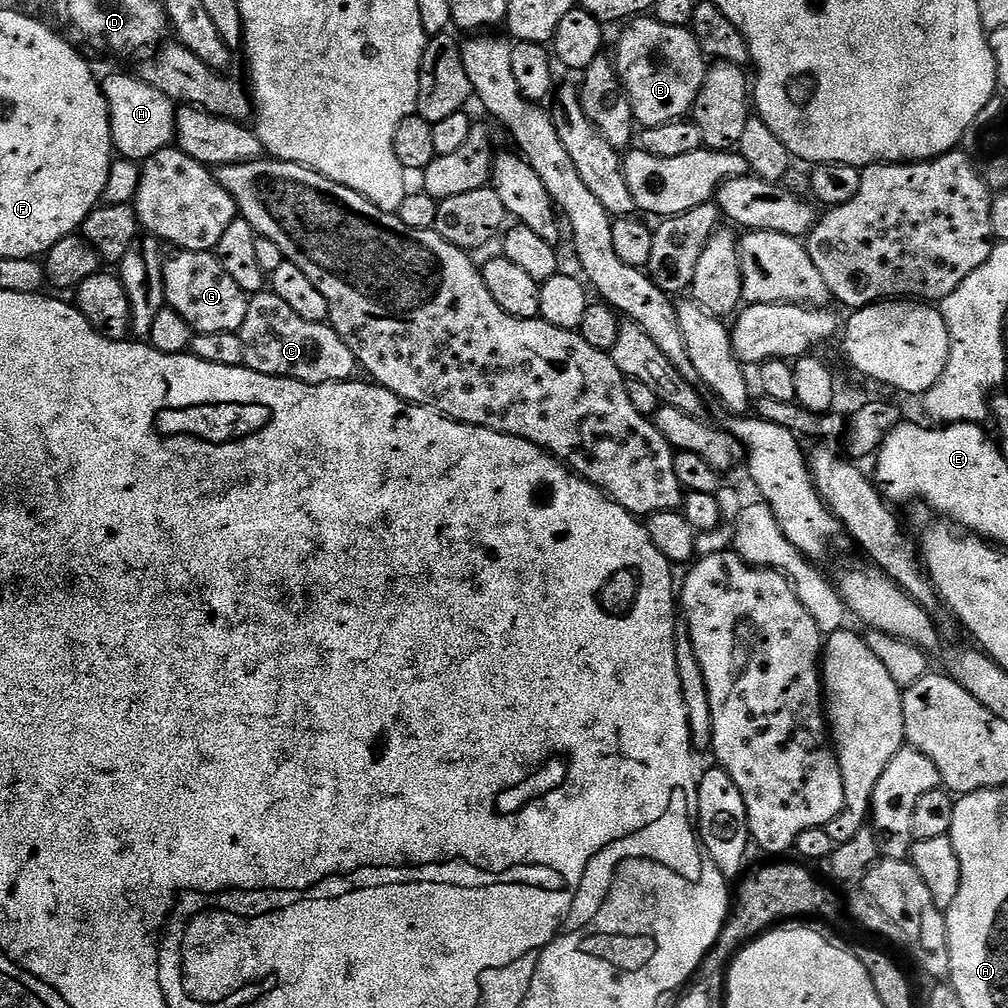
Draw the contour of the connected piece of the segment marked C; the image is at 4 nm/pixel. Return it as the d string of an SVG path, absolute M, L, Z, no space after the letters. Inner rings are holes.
M271 290L255 293L246 306L246 322L239 330L246 350L243 367L258 374L297 380L303 384L342 384L353 379L358 365L350 346L332 329L331 323L306 322L294 314Z

